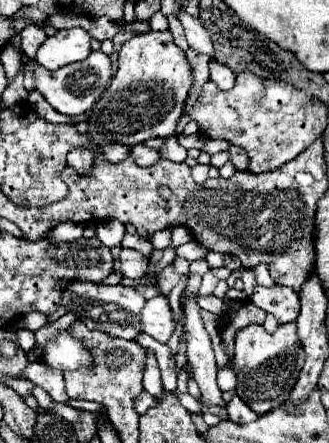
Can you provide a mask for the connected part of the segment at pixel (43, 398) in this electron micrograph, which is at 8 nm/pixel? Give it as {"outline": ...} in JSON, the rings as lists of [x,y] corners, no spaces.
{"outline":[[[35,387],[33,389],[33,397],[37,399],[39,407],[43,407],[43,409],[51,409],[55,405],[55,401],[51,399],[51,395],[47,391],[43,391],[43,387]]]}

